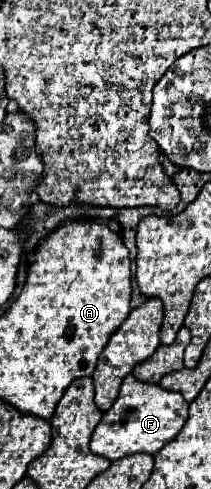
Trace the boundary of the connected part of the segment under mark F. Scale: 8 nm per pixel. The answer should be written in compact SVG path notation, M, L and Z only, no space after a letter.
M129 375L121 385L115 403L111 405L109 411L103 413L99 425L95 427L89 447L95 455L101 455L109 461L133 453L155 455L169 441L173 441L175 435L183 429L187 421L187 407L189 403L183 399L181 393L167 391L159 385L137 381L133 375Z

